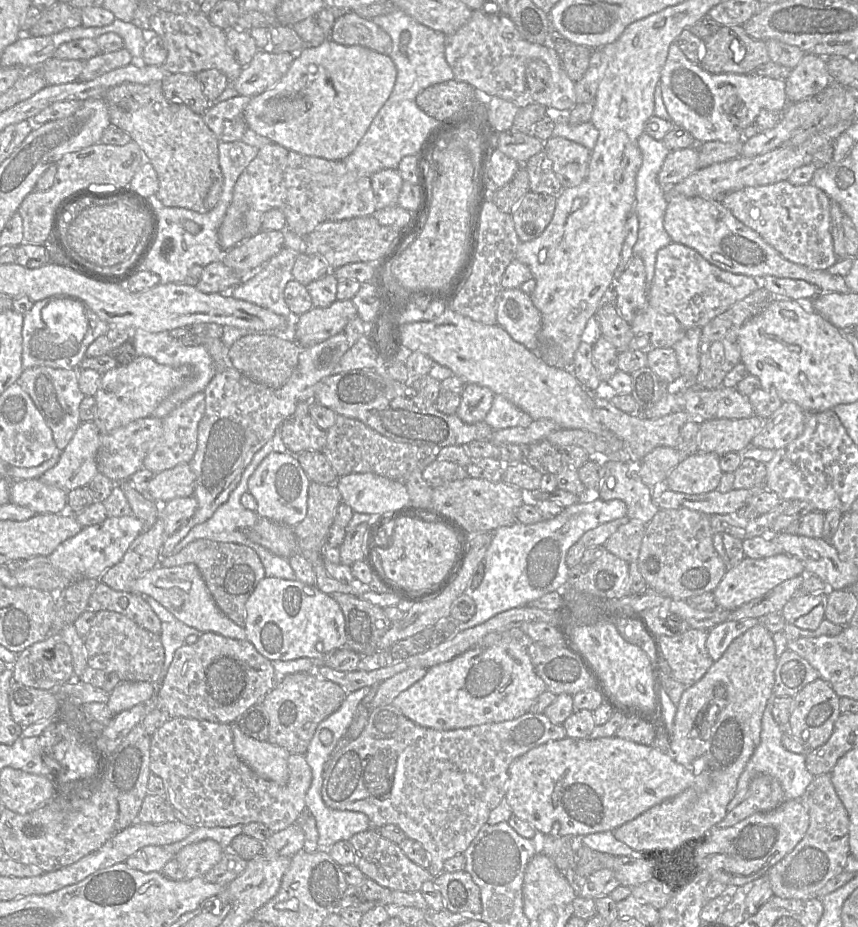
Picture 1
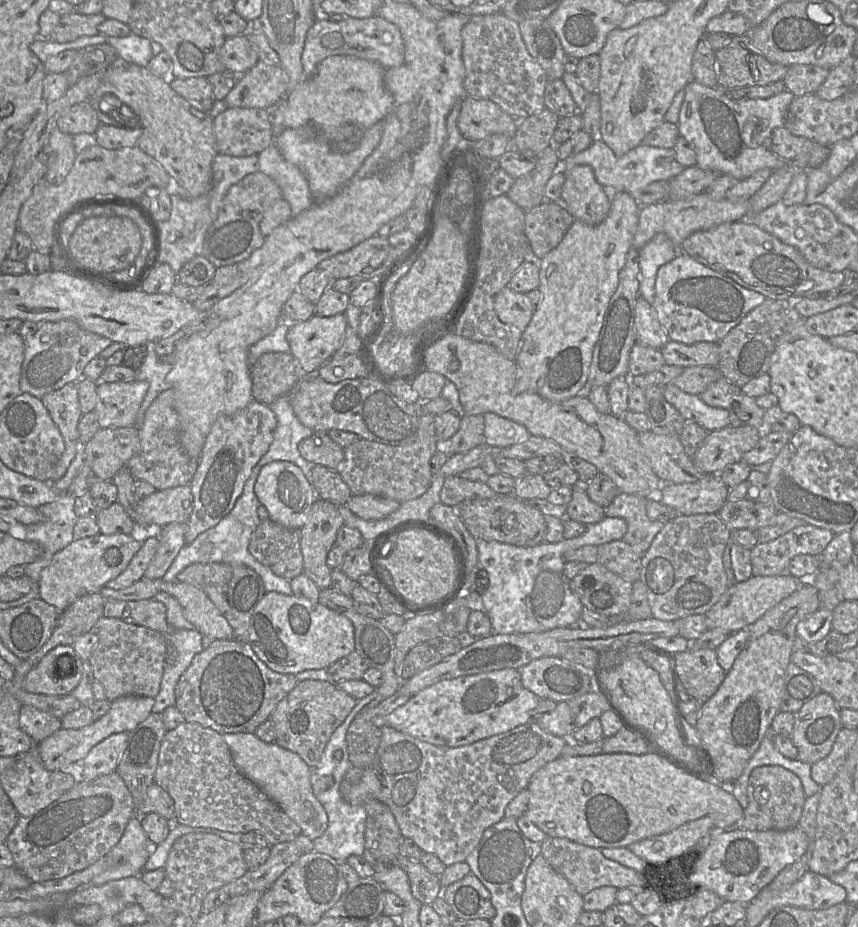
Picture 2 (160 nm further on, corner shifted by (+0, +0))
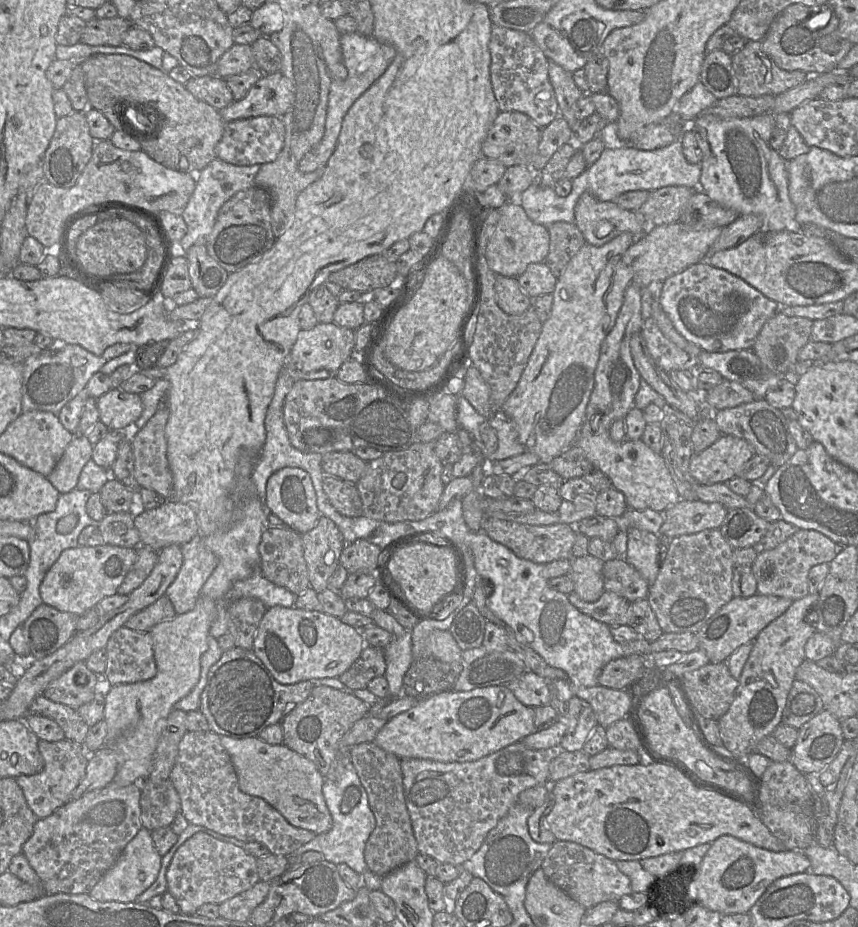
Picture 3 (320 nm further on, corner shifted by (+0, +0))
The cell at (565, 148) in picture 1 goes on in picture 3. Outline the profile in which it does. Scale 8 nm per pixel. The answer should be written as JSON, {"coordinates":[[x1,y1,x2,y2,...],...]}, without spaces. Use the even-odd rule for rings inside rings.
{"coordinates":[[587,192,578,198,574,215,585,242,596,247,623,232,629,232,636,238,646,232,636,211,625,210,614,201,599,201]]}

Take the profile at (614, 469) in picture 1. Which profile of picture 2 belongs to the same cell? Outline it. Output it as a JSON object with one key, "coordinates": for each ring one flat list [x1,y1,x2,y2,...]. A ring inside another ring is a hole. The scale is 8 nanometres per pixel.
{"coordinates":[[619,492,605,509,606,516,622,518,627,523,623,541,643,555,666,522,650,520,646,513,647,498]]}

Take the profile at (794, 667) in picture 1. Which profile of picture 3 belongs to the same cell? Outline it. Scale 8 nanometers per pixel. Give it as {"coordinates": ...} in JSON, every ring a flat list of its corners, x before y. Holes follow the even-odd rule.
{"coordinates":[[795,679,782,712,781,724,799,729,823,709,819,694,809,684]]}

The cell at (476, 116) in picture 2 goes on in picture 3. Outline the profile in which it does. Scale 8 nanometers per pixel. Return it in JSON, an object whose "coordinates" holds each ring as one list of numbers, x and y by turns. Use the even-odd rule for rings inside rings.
{"coordinates":[[500,111,482,143,482,156,501,162,505,167,530,166,537,154,542,128,528,115,521,112]]}

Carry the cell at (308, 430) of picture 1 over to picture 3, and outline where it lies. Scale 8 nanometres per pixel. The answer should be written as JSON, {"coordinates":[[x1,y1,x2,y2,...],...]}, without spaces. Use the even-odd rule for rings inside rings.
{"coordinates":[[336,451,323,454,321,466,324,473,356,484,364,474,367,462,352,451]]}

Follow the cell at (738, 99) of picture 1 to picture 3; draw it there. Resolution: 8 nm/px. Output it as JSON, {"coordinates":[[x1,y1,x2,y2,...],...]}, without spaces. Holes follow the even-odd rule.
{"coordinates":[[764,113,748,118,699,115,689,124,703,154,699,164,701,167,699,190,721,206,731,209,739,215,760,216,763,221,761,231,799,230,795,223,795,206,789,196,787,162,769,144,771,133,777,124,777,116,773,113]]}

